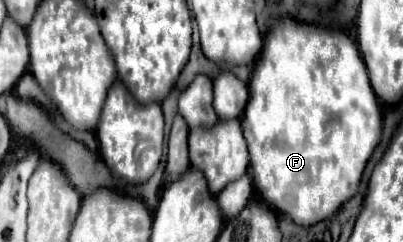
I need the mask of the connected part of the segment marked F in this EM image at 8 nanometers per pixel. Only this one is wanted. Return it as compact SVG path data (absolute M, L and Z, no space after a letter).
M291 18L275 22L249 82L249 102L241 116L241 128L249 148L253 184L269 206L291 216L299 226L317 224L339 212L359 192L365 164L381 140L377 96L353 40L345 32L323 30Z

